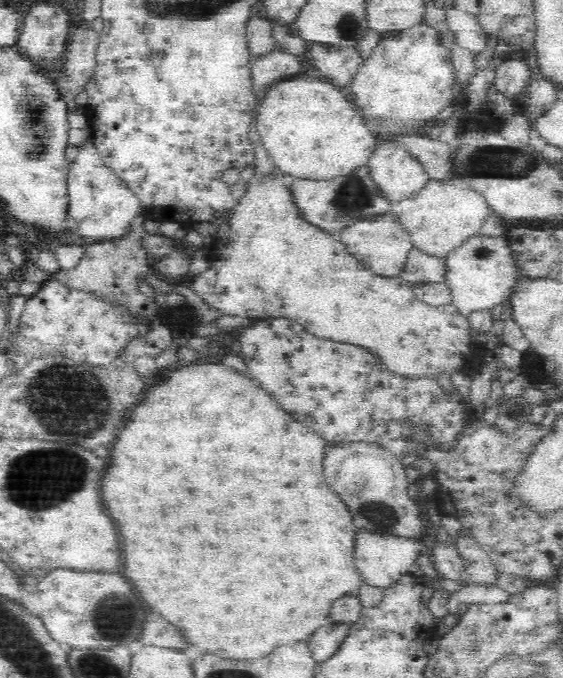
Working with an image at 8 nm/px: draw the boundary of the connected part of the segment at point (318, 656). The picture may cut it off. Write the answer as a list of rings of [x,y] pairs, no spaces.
[[[329,623],[316,630],[314,638],[310,640],[310,650],[316,662],[324,662],[333,656],[346,638],[349,624]]]

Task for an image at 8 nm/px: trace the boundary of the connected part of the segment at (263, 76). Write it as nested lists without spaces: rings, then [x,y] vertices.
[[[277,45],[272,52],[258,56],[251,65],[254,92],[258,95],[258,92],[263,92],[278,79],[298,77],[299,75],[305,74],[306,72],[303,64],[306,60],[304,55],[297,55],[284,51],[279,45]]]

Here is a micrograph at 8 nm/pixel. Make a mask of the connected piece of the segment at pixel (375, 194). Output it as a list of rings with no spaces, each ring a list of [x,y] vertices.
[[[358,166],[352,174],[334,176],[332,180],[298,180],[292,184],[292,192],[302,217],[326,232],[338,232],[344,229],[344,226],[362,220],[362,216],[369,219],[393,213],[394,202],[382,196],[380,187],[372,180],[368,166]]]

